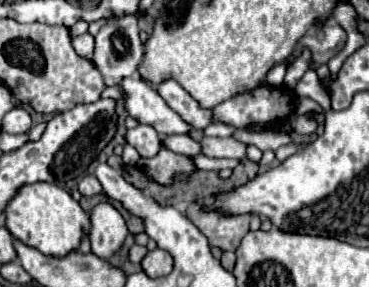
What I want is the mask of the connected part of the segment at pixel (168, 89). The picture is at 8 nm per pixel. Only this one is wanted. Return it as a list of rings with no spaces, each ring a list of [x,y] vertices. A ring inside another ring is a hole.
[[[166,80],[158,86],[158,94],[166,100],[166,104],[178,112],[178,116],[182,116],[182,120],[186,120],[186,124],[190,124],[194,130],[204,130],[208,124],[212,124],[212,116],[210,110],[202,110],[198,106],[198,102],[180,88],[178,82],[174,80]]]

